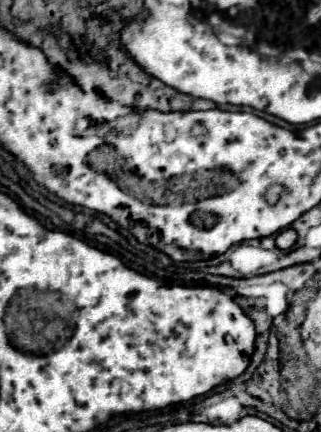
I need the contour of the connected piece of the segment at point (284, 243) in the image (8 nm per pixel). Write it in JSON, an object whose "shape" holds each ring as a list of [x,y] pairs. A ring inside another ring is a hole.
{"shape":[[[284,229],[284,231],[276,237],[276,245],[278,245],[280,249],[290,249],[290,247],[296,243],[296,239],[298,239],[298,233],[296,233],[294,229]]]}

